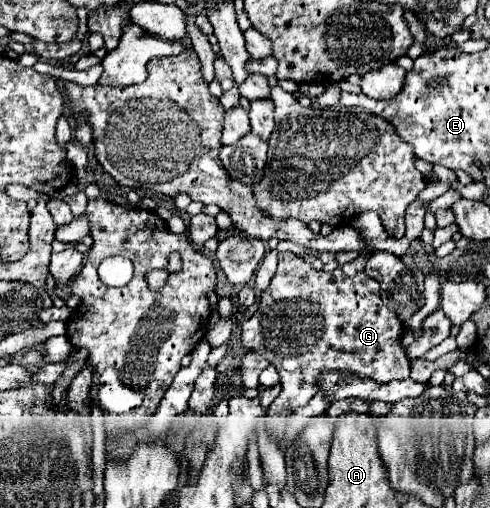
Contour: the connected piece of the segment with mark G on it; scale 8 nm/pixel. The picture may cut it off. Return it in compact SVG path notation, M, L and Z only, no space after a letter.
M279 252L277 272L271 278L271 284L267 286L267 290L263 292L257 312L241 326L243 346L247 350L253 350L265 356L277 368L281 376L283 390L277 402L269 406L269 416L273 418L269 422L271 426L269 434L273 440L281 440L281 432L285 432L285 422L281 418L287 416L293 408L307 404L319 392L319 376L323 374L323 370L357 372L359 376L371 378L379 384L409 376L411 362L405 356L405 350L401 346L403 324L381 302L377 280L369 280L369 276L365 276L363 268L367 258L369 254L363 254L349 264L341 264L333 272L323 272L323 270L315 270L305 260L297 258L293 252Z

